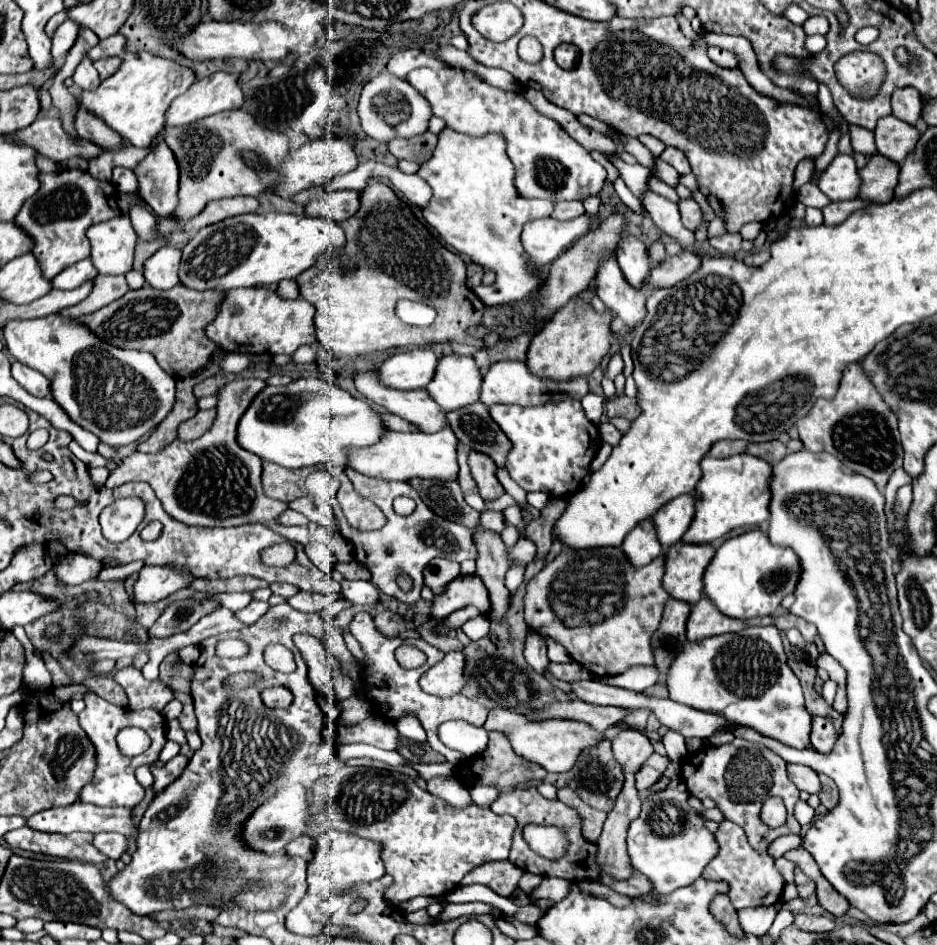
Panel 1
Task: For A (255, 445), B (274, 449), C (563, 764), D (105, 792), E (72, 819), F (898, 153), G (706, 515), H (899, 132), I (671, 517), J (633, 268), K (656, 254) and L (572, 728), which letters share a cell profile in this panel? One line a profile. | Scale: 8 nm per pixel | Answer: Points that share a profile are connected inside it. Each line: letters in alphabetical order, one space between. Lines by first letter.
A B
C L
D
E
F H
G
I
J
K

